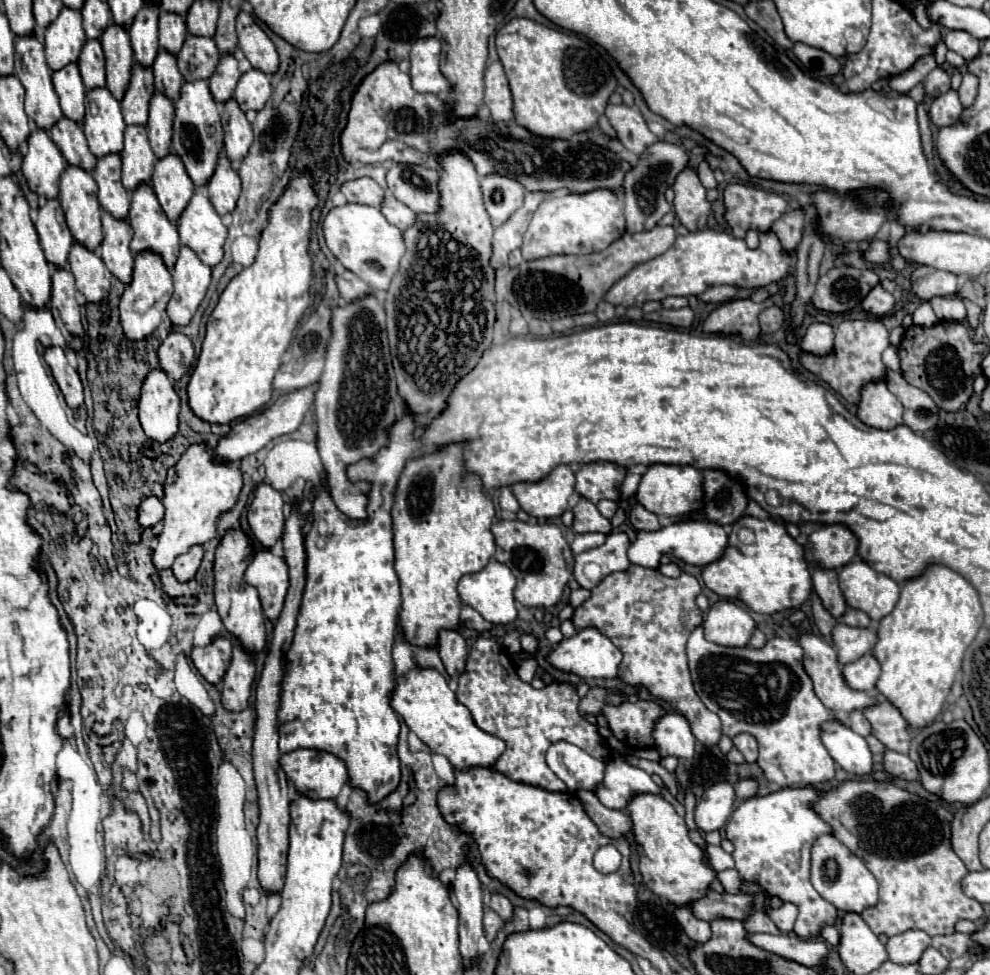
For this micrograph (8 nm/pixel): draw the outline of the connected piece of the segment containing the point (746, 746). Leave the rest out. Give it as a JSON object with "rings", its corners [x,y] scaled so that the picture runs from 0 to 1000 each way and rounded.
{"rings":[[[747,752],[739,760],[741,760],[741,766],[752,774],[752,778],[756,783],[762,783],[764,781],[764,776],[766,776],[766,762],[764,762],[764,758],[760,754]]]}

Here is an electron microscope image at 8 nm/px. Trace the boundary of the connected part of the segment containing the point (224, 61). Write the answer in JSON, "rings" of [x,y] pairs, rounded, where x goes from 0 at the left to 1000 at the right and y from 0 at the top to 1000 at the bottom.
{"rings":[[[226,56],[216,73],[216,77],[210,81],[212,87],[212,95],[216,99],[218,106],[228,106],[228,102],[234,99],[236,89],[242,81],[242,71],[240,71],[240,63],[236,61],[236,56]]]}

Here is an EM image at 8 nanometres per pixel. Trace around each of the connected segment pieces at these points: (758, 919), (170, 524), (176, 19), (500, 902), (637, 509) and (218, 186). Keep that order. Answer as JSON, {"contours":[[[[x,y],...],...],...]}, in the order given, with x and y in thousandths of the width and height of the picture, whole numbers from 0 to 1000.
{"contours":[[[[758,938],[758,943],[752,945],[752,951],[758,957],[776,957],[776,938]]],[[[208,454],[192,456],[184,471],[170,483],[166,497],[166,543],[160,551],[160,561],[156,563],[158,584],[170,584],[176,573],[188,567],[198,557],[208,557],[218,549],[218,534],[224,526],[232,524],[244,504],[244,483],[236,475],[216,473],[216,465]]],[[[162,9],[160,30],[162,30],[162,48],[166,52],[172,52],[174,56],[180,56],[180,48],[184,48],[184,44],[188,42],[188,36],[190,36],[186,17]]],[[[497,916],[495,920],[495,930],[509,943],[509,945],[515,945],[517,943],[517,926],[511,918],[507,916]]],[[[642,516],[636,524],[636,536],[644,543],[644,545],[665,545],[667,543],[667,536],[665,536],[665,530],[657,524],[653,524],[646,516]]],[[[222,159],[220,171],[216,175],[216,184],[212,184],[208,194],[220,221],[228,221],[236,216],[244,190],[242,190],[240,177],[232,171],[232,165],[228,159]]]]}

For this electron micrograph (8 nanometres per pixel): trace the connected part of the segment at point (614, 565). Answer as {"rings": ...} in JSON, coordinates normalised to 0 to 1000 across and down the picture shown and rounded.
{"rings":[[[616,547],[612,551],[612,557],[608,561],[600,561],[596,565],[584,567],[582,569],[582,579],[580,579],[580,592],[582,596],[590,602],[590,604],[600,604],[604,600],[604,596],[598,596],[590,584],[594,577],[600,577],[608,584],[608,594],[620,586],[632,586],[638,577],[634,575],[634,565],[636,561],[636,553],[632,547]]]}

